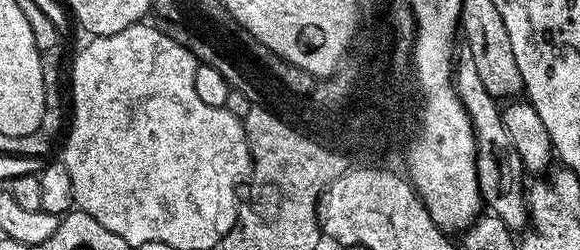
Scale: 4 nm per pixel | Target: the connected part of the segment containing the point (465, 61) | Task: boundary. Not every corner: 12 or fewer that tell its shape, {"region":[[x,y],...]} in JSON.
{"region":[[472,52],[454,87],[472,120],[485,209],[512,232],[530,226],[528,178]]}

